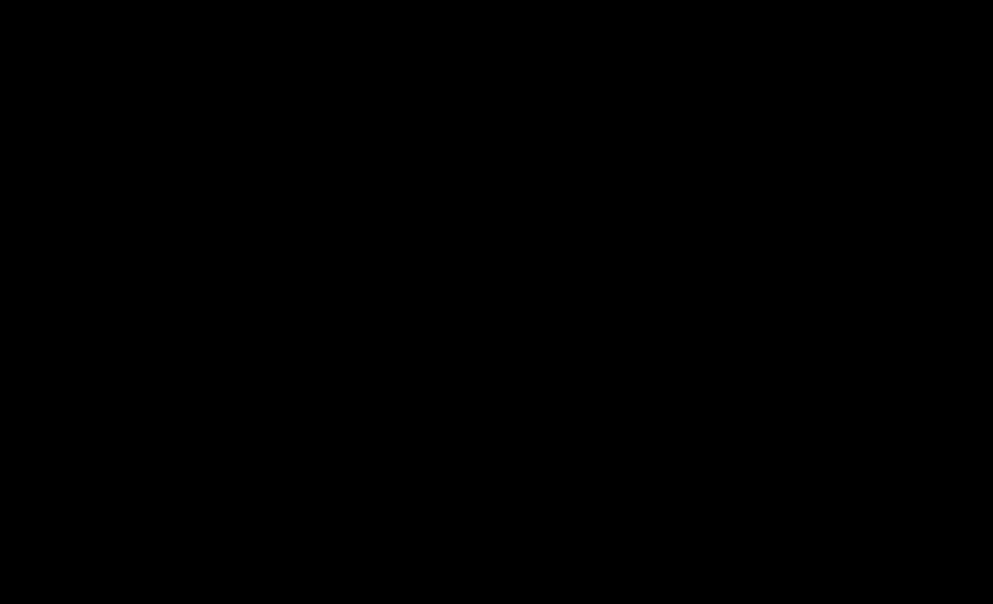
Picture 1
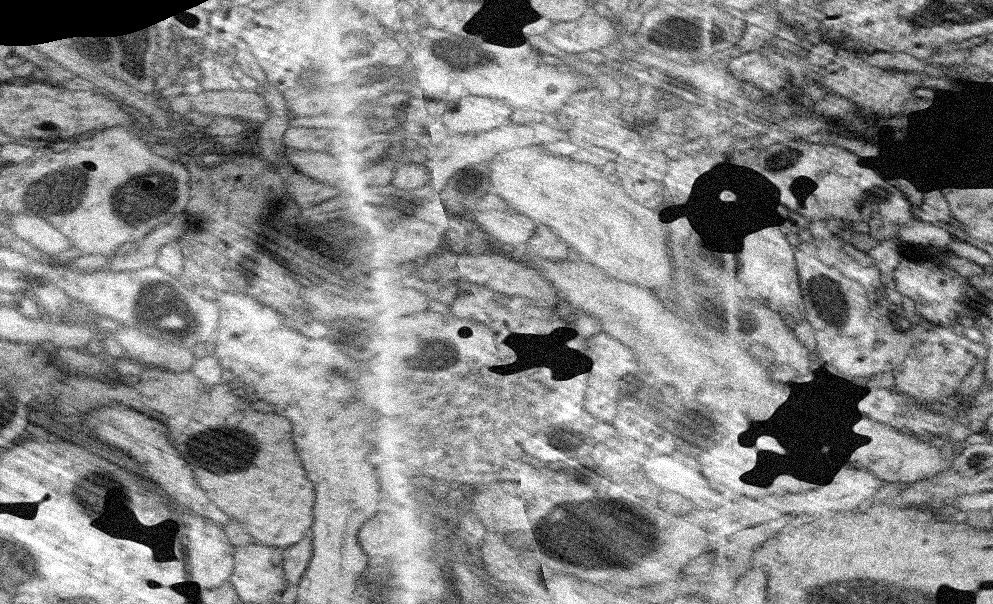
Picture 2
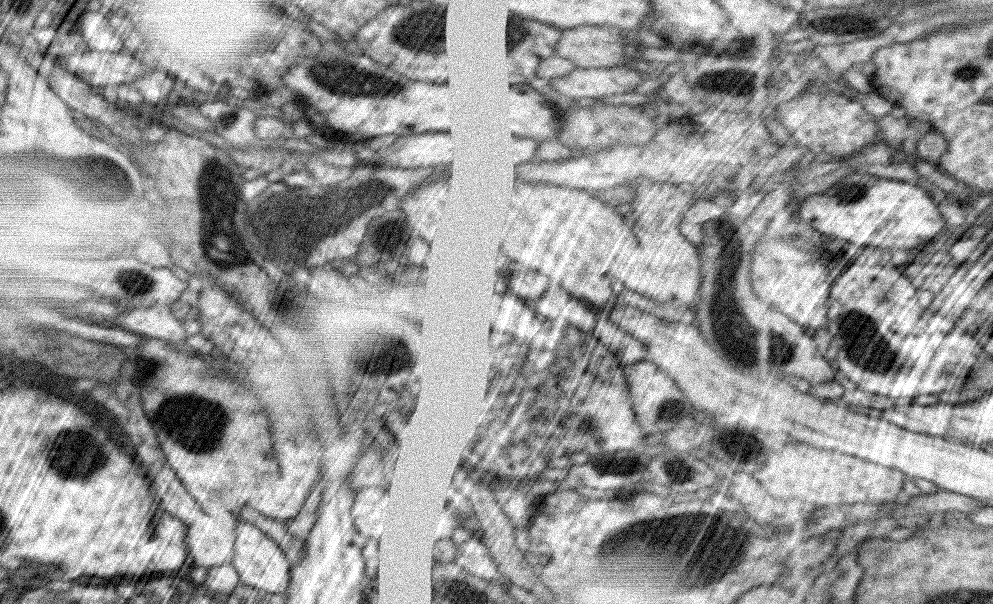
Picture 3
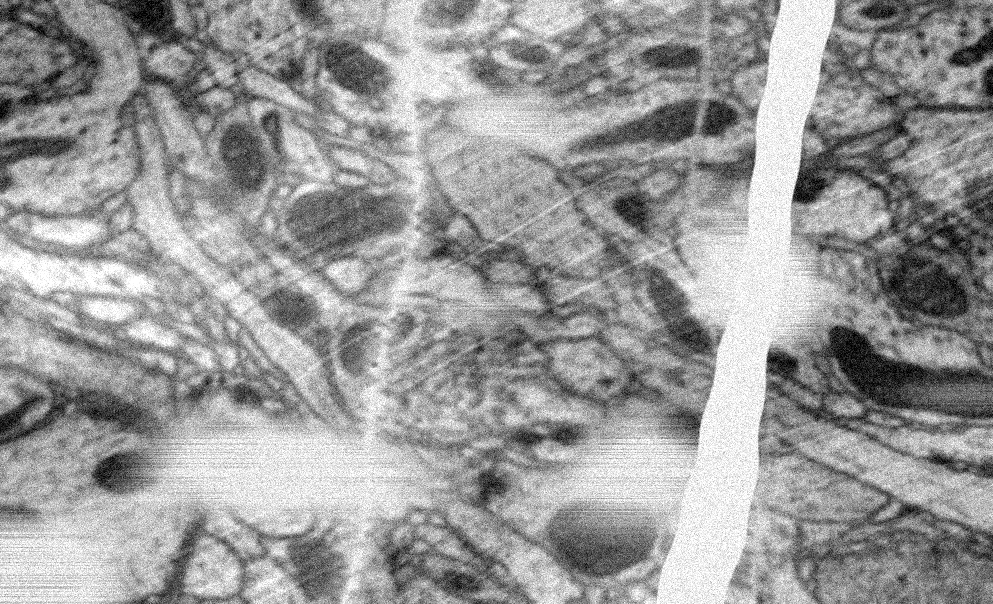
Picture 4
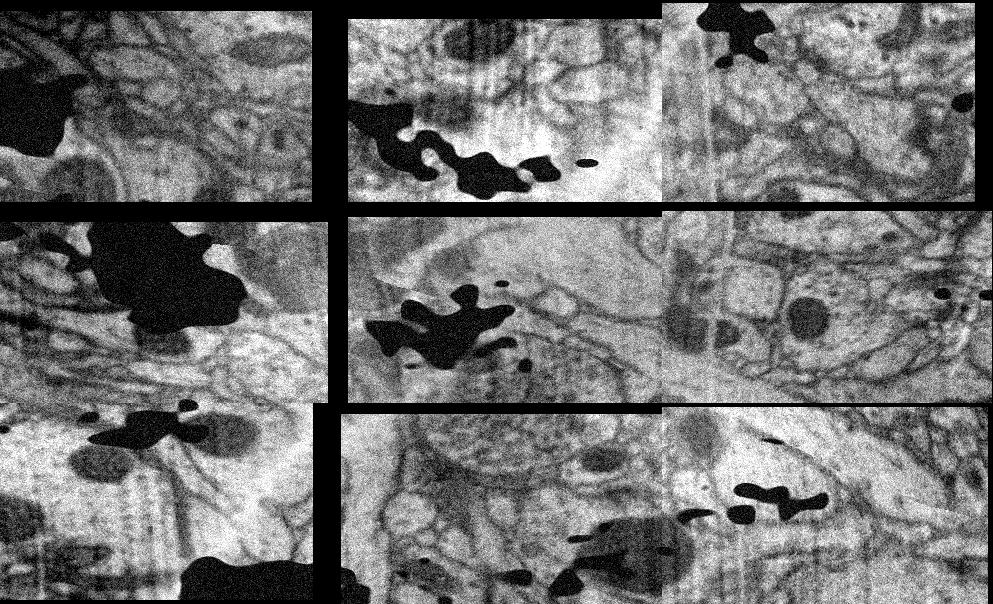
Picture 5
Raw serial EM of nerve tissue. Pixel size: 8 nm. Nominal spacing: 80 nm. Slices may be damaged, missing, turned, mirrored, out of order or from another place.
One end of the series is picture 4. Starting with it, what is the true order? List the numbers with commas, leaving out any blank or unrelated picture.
4, 3, 5, 2

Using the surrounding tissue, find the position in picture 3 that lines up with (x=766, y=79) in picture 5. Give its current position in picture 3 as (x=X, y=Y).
(x=827, y=115)

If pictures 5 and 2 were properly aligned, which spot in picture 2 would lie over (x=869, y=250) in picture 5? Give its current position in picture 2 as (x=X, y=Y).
(x=858, y=211)

